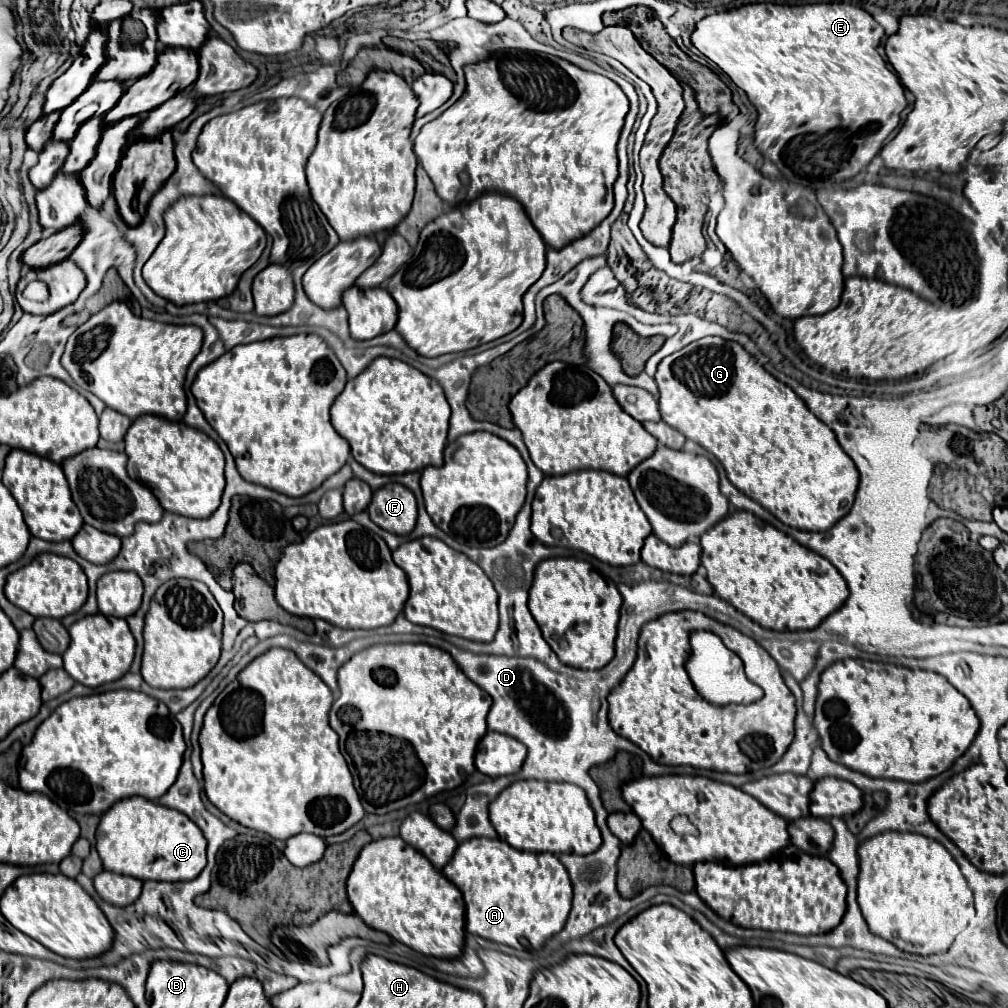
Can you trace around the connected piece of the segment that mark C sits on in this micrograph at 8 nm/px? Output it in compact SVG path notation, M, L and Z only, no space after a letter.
M143 797L115 803L103 813L97 827L97 851L107 871L129 875L141 881L189 881L205 867L207 841L191 819L175 809Z

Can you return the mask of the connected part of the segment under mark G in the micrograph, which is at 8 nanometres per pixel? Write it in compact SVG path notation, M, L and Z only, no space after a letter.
M721 337L699 339L665 357L657 367L655 381L659 385L661 419L715 455L725 467L729 481L781 523L801 531L827 531L851 511L859 483L855 463L843 453L827 425L787 385L757 365L739 343Z

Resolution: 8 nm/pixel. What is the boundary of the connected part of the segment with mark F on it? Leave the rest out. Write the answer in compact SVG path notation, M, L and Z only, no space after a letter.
M389 483L375 491L367 509L375 525L395 535L409 535L417 521L415 495L399 483Z

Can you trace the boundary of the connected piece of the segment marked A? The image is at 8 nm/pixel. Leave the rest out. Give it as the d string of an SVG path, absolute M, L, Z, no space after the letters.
M475 837L471 841L459 843L453 859L445 865L443 875L463 893L463 899L467 905L467 913L465 913L467 931L515 949L539 951L547 939L551 939L563 929L571 911L573 887L569 881L569 873L561 865L559 857L551 853L519 851L501 839Z

